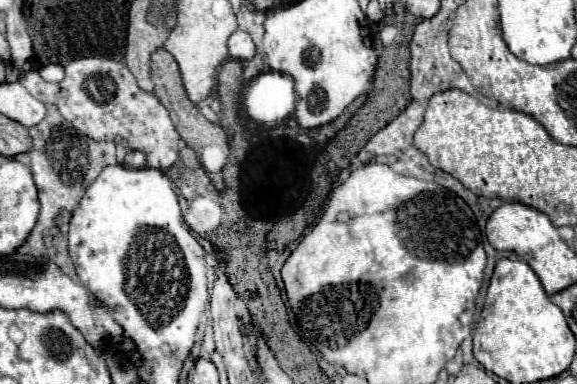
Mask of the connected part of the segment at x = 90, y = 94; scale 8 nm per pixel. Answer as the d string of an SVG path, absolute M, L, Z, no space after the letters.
M82 57L70 61L66 67L66 77L60 83L44 81L38 71L28 71L20 77L20 83L42 103L52 103L58 107L62 117L72 123L72 127L94 141L112 141L136 151L146 153L148 167L170 169L180 151L180 135L176 133L168 109L158 101L156 95L144 93L130 69L122 61L104 57Z

